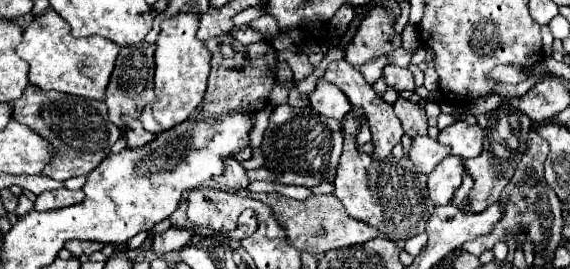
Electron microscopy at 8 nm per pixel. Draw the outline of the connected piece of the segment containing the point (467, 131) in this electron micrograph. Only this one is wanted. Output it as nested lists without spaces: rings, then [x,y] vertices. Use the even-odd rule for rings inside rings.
[[[458,121],[440,131],[438,143],[450,145],[452,155],[456,157],[478,157],[484,147],[484,129],[478,125],[466,125],[464,121]]]

